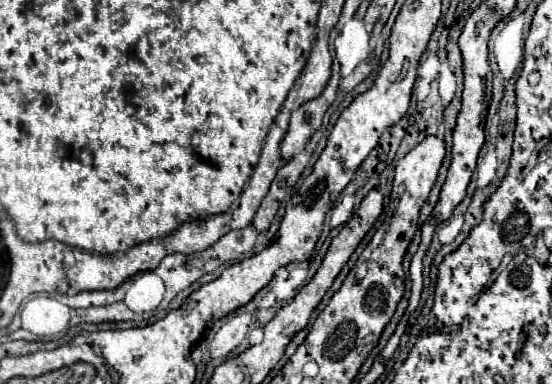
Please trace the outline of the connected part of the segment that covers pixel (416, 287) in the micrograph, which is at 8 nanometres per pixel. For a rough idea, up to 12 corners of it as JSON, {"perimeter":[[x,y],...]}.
{"perimeter":[[412,258],[410,294],[408,312],[420,300],[422,292],[422,260]]}

